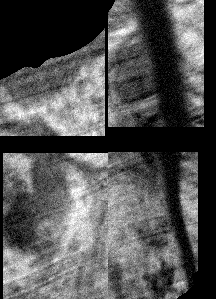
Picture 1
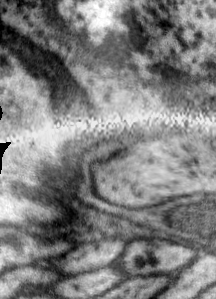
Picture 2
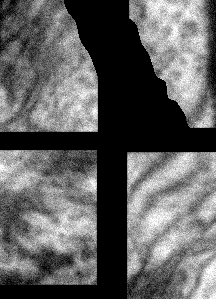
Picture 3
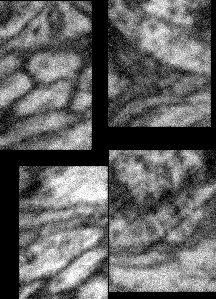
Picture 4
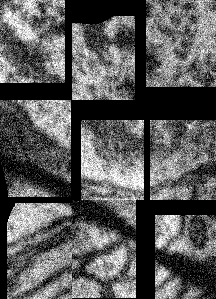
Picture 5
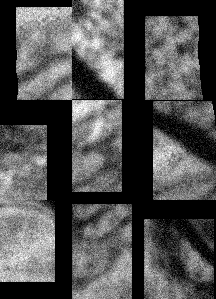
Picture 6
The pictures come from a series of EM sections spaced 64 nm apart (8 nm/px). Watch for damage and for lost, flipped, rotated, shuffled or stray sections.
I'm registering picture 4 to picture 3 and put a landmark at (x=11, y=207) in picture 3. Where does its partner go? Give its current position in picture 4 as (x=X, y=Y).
(x=205, y=7)

